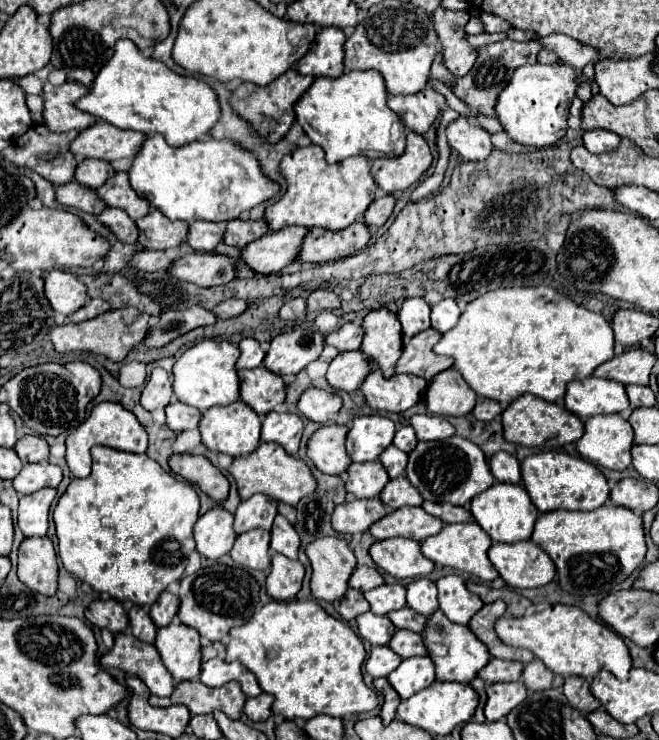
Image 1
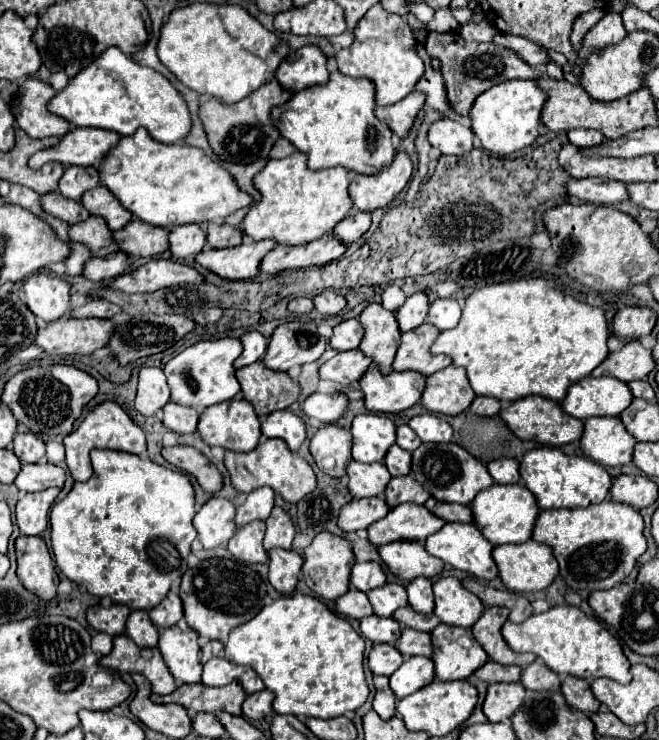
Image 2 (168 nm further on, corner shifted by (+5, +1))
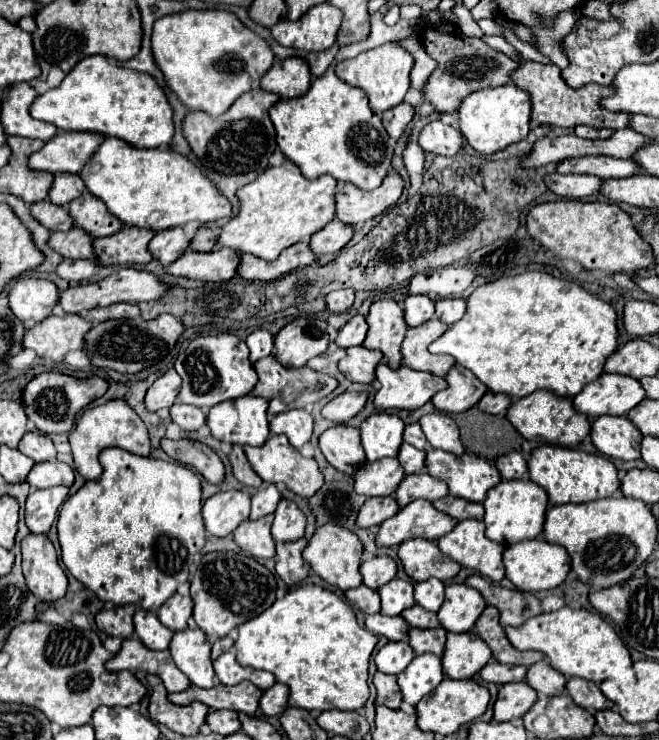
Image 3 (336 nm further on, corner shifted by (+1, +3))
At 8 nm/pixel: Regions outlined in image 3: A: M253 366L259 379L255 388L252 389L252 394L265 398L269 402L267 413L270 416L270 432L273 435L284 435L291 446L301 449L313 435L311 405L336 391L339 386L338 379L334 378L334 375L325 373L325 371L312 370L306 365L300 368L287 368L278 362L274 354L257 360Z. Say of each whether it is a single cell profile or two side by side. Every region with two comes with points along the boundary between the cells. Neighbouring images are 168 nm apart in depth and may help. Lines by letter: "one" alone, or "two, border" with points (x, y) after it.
A: two, border (309, 408), (289, 409), (270, 416)

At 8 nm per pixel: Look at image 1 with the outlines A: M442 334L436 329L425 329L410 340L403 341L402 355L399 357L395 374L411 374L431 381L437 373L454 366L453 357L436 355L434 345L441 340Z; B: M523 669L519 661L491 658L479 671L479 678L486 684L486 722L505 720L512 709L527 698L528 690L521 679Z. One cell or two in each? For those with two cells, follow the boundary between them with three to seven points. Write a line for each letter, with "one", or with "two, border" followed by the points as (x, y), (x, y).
A: one
B: two, border (520, 680), (503, 681), (486, 684)

